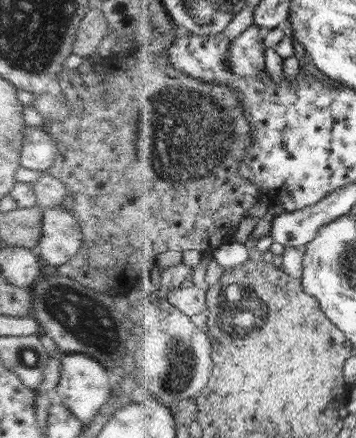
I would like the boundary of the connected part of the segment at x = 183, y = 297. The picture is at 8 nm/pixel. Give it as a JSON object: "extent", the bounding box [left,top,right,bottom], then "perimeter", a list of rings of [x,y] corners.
{"extent":[162,285,210,329],"perimeter":[[[192,285],[171,289],[162,301],[188,315],[198,327],[206,329],[210,309],[206,305],[205,297],[204,289]]]}

